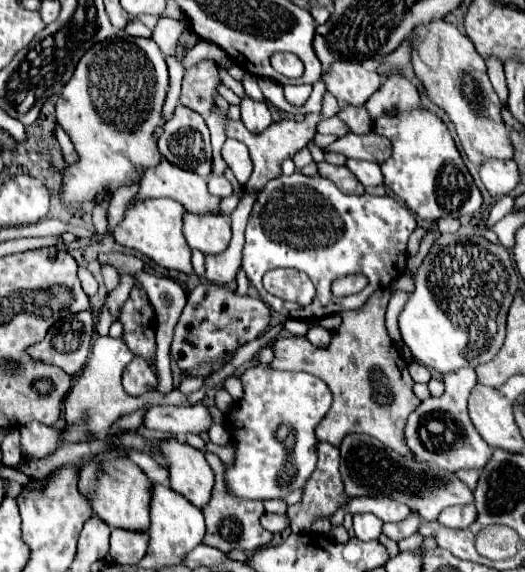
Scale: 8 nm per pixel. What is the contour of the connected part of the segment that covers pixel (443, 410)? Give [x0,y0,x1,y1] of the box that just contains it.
[404,368,492,472]

